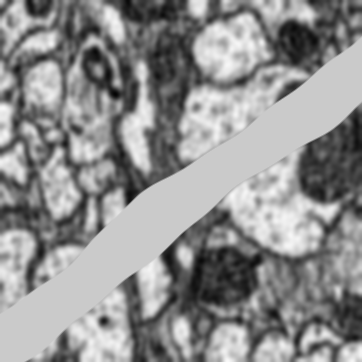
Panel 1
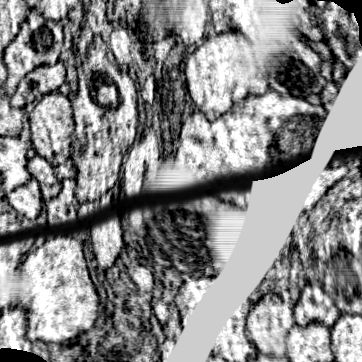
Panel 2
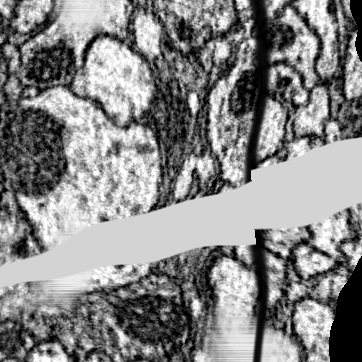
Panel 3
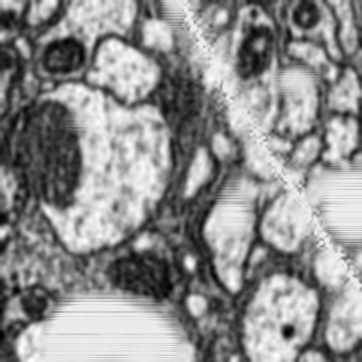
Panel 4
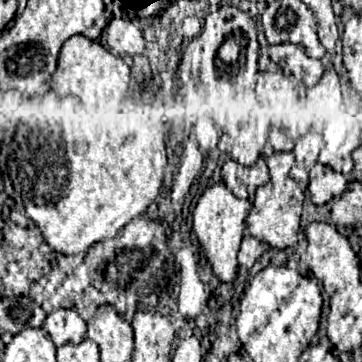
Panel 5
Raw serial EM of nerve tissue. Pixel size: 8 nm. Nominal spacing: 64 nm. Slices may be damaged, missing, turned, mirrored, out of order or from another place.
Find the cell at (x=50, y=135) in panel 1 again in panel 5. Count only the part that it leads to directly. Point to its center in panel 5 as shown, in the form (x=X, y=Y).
(x=278, y=141)

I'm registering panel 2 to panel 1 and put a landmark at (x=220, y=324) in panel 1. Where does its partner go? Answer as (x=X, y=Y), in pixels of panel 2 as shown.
(x=192, y=281)

